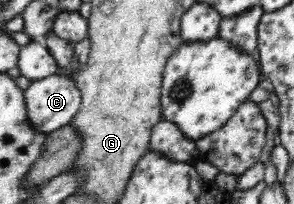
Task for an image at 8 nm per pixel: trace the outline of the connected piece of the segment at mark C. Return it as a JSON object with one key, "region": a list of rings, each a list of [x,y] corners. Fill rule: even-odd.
{"region":[[[60,73],[31,81],[24,90],[24,97],[28,119],[37,129],[48,134],[70,123],[82,104],[82,93],[75,76]]]}

